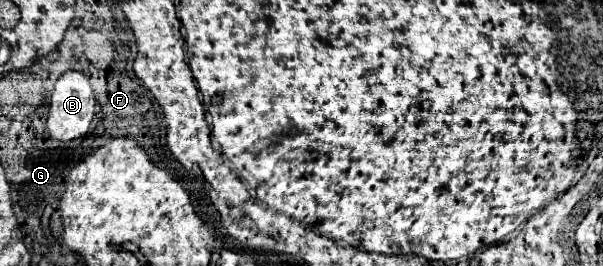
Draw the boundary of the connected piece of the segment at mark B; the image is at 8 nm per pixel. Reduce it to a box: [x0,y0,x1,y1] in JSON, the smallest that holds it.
[46,70,96,140]

